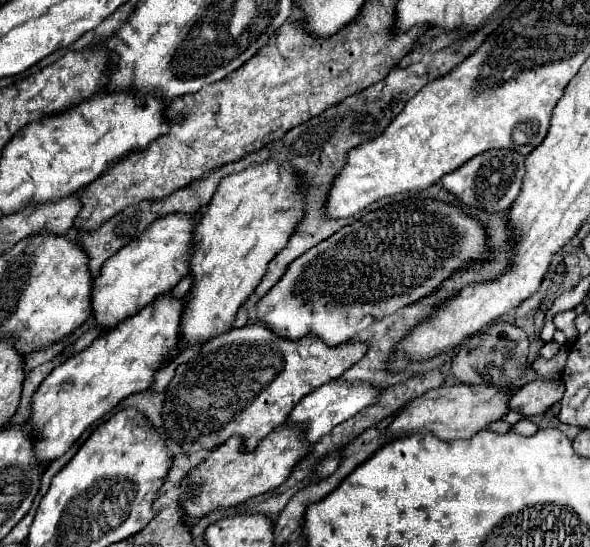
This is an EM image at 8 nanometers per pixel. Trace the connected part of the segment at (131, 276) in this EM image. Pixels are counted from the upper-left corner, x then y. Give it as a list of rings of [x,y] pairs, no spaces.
[[[179,213],[153,221],[135,241],[123,247],[115,257],[107,259],[103,273],[93,279],[91,305],[95,327],[101,333],[117,327],[127,317],[151,305],[159,295],[169,293],[183,277],[189,275],[187,257],[191,255],[191,231],[195,219]]]

